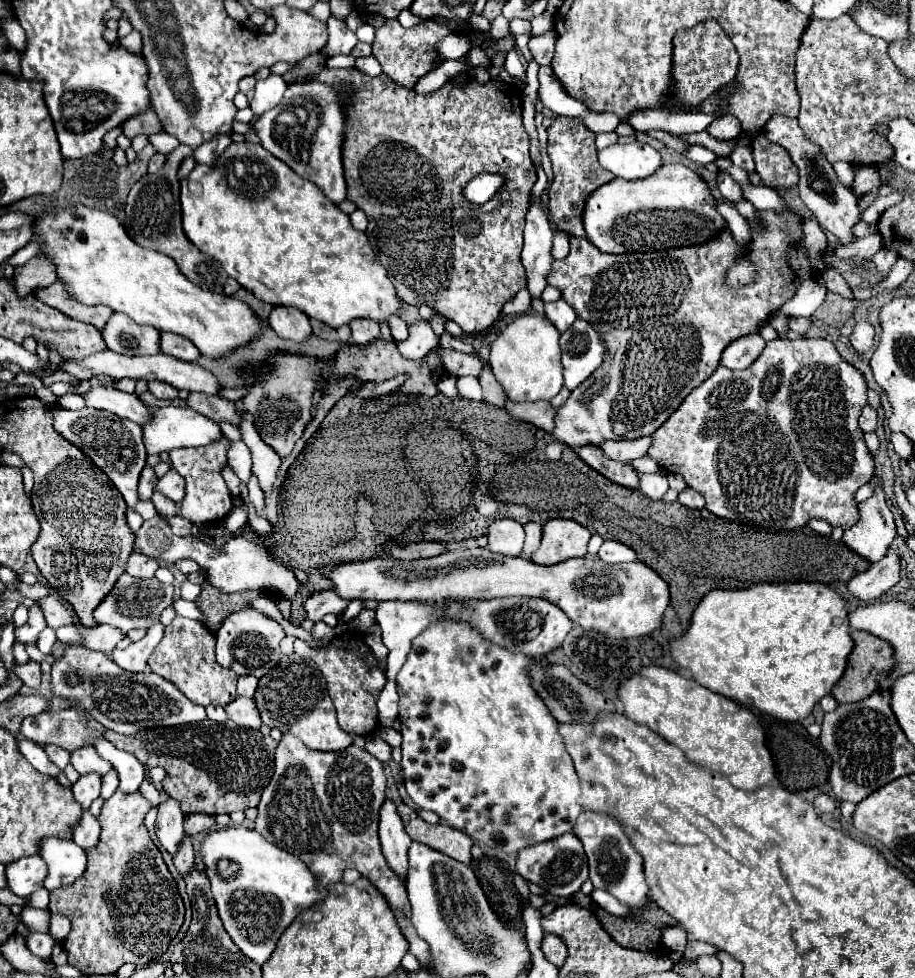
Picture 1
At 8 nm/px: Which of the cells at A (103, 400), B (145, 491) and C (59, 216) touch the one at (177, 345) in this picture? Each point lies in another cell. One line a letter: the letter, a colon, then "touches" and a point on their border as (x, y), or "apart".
A: apart
B: apart
C: touches (185, 339)

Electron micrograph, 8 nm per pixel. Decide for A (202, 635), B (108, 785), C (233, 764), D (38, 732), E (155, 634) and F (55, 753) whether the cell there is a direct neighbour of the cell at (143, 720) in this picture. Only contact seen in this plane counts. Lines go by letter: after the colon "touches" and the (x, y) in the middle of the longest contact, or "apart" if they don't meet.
A: touches (178, 689)
B: apart
C: touches (154, 728)
D: touches (97, 719)
E: touches (124, 668)
F: apart

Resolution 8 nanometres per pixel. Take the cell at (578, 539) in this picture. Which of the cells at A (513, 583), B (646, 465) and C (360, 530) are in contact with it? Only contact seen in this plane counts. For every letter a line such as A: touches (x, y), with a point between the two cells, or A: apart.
A: touches (554, 564)
B: apart
C: touches (571, 520)

